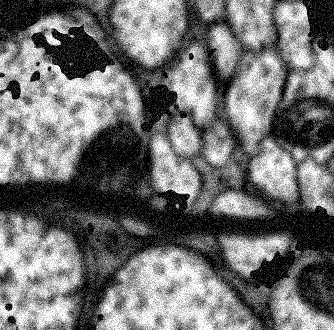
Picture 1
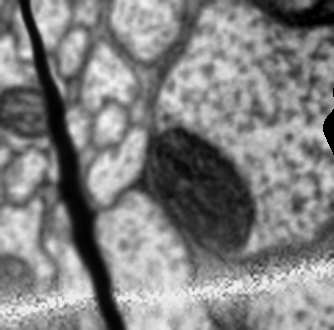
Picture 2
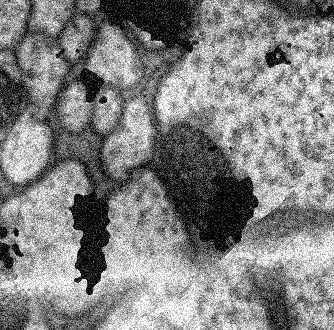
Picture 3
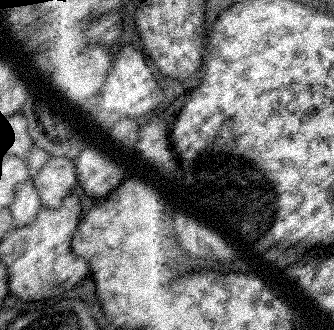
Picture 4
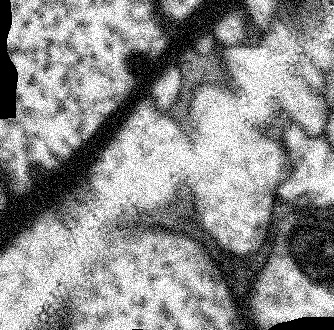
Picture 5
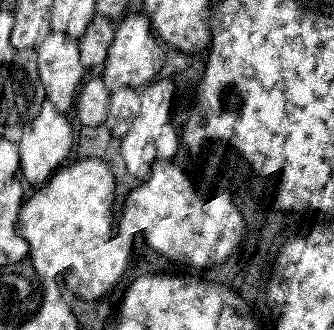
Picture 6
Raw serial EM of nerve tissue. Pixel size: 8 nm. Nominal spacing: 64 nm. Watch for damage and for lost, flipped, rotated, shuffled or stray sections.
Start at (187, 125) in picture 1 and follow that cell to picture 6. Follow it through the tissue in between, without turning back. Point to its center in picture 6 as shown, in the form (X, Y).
(126, 104)

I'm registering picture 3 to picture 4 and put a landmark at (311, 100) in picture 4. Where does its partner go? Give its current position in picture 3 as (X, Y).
(277, 97)

